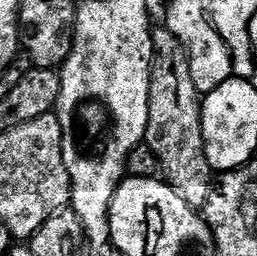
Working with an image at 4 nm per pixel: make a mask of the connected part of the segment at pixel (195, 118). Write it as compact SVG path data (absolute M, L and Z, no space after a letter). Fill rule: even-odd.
M167 27L152 31L152 82L150 83L150 115L144 141L158 155L163 180L186 199L191 209L203 210L212 190L214 171L206 159L206 147L202 135L200 107L202 94L194 87L194 79L188 62L188 52L180 40Z

